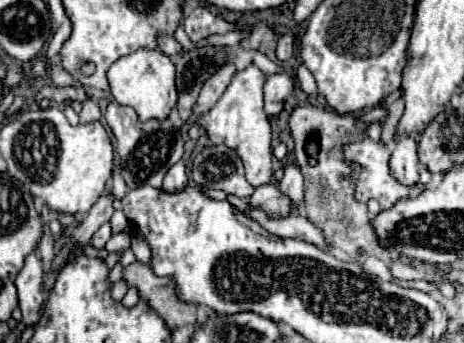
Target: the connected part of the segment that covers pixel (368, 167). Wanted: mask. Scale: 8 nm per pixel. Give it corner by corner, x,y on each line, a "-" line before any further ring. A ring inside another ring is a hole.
372,123
362,141
350,143
350,145
344,147
344,157
362,167
362,171
358,175
358,181
356,181
356,197
358,197
358,201
366,203
368,199
374,197
374,199
380,201
382,209
390,209
390,205
394,205
394,201
398,201
400,197
416,197
424,189
422,189
422,185
414,185
414,187
406,189
406,185
398,185
398,181
394,181
394,177
390,177
390,167
388,167
390,151
388,151
386,145
380,143
380,129
382,129
380,123

